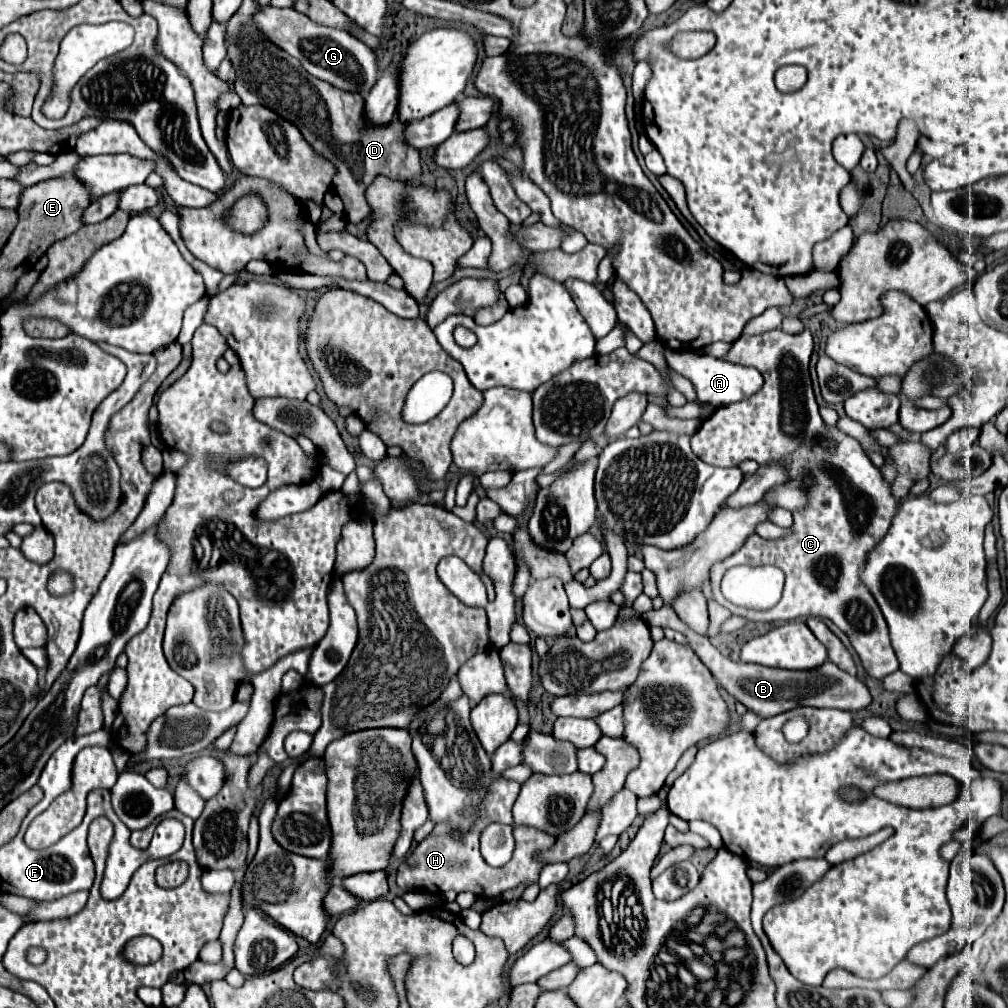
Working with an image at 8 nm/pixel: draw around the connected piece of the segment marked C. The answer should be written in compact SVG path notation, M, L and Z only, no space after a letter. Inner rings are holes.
M772 329L772 331L766 331L762 335L752 335L752 337L742 335L732 345L726 359L728 361L746 361L746 365L762 371L766 383L750 399L744 399L740 403L732 403L728 407L718 407L700 425L700 429L692 435L692 451L704 463L716 467L734 467L745 459L754 459L760 465L784 465L790 473L788 481L796 481L796 479L804 477L802 491L808 497L806 507L792 513L794 523L792 523L790 535L784 535L780 539L762 539L760 535L752 533L736 553L732 553L730 557L726 557L720 563L716 563L712 567L712 573L710 573L712 589L714 589L716 601L722 607L726 607L732 615L740 615L748 621L772 623L772 621L790 621L790 619L804 617L804 615L806 617L814 615L814 617L830 619L838 629L842 629L848 635L848 639L850 639L854 651L858 653L866 673L874 679L884 679L898 669L898 659L892 651L890 637L888 637L888 625L886 625L886 621L880 613L880 607L872 599L872 593L868 593L868 589L860 583L860 567L862 567L868 551L872 549L872 545L876 545L884 537L884 533L888 531L898 503L890 493L890 485L884 481L878 467L874 467L870 463L870 457L860 447L860 443L856 439L848 437L846 433L838 431L836 427L828 427L822 421L822 417L818 413L816 399L814 399L814 391L812 391L810 373L808 373L810 355L812 355L812 333L810 333L810 329L804 329L800 335L788 335L782 329ZM822 439L832 441L834 447L830 447L830 449L824 447ZM770 563L776 565L778 569L782 569L784 575L786 575L784 593L782 593L782 599L778 601L776 607L772 607L768 611L752 611L752 609L732 605L730 601L724 599L724 595L720 593L720 581L730 567L734 567L734 565L756 567L756 565L770 565Z

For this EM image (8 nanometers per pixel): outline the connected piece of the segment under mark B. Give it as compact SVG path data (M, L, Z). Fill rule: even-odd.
M664 605L660 611L650 611L642 615L648 625L660 625L680 631L694 653L700 657L700 661L710 669L710 673L716 677L716 681L732 695L736 701L746 705L748 711L764 717L774 717L778 713L790 711L794 707L830 707L830 709L844 709L844 711L860 711L872 703L872 695L868 687L854 675L848 675L846 671L838 669L834 663L824 663L818 669L812 671L780 671L772 667L760 667L760 665L746 665L746 663L734 663L720 655L716 647L710 645L710 641L698 633L694 633L688 625L684 625L682 619L678 619L676 611L670 605Z

